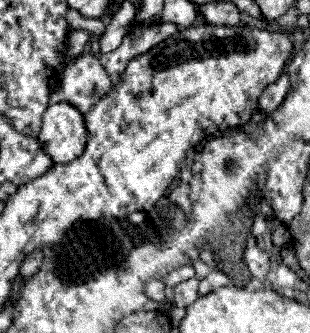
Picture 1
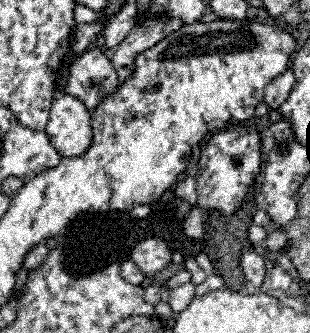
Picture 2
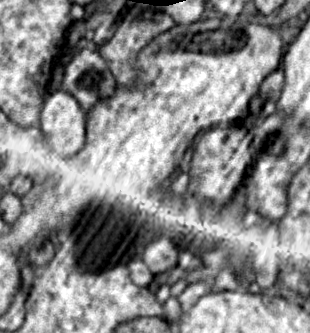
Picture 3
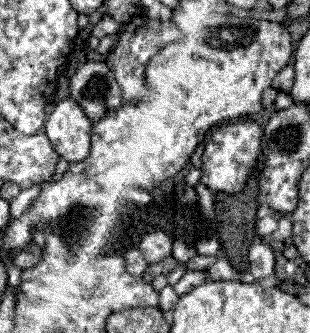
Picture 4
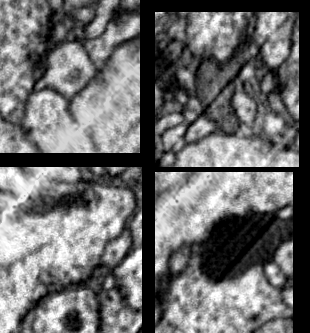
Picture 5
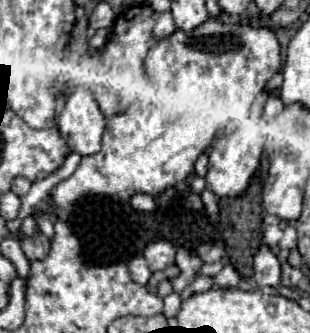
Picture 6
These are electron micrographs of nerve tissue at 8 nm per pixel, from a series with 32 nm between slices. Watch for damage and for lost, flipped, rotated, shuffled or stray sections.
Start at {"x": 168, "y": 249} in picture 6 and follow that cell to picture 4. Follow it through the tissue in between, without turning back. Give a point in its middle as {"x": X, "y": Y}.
{"x": 155, "y": 247}

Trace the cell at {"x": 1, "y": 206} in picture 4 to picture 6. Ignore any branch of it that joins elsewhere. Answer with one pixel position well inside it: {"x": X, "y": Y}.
{"x": 11, "y": 204}

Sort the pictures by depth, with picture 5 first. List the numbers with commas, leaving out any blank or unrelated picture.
5, 1, 2, 3, 4, 6

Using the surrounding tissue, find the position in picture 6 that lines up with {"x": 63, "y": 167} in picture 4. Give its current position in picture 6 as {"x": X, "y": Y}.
{"x": 74, "y": 162}

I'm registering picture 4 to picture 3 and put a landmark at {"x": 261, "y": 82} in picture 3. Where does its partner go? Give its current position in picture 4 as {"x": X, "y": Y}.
{"x": 272, "y": 77}

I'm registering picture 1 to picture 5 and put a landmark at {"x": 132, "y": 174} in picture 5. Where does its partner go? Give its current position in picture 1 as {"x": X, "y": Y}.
{"x": 290, "y": 18}

